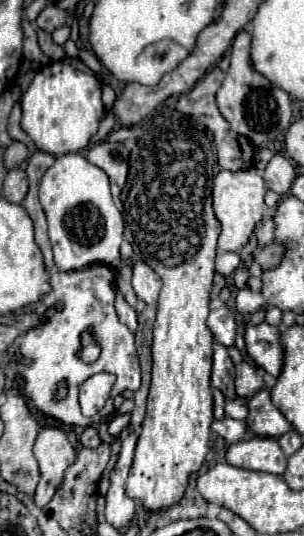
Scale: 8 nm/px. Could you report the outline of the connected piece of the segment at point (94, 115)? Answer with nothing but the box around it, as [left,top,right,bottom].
[20,61,106,157]

